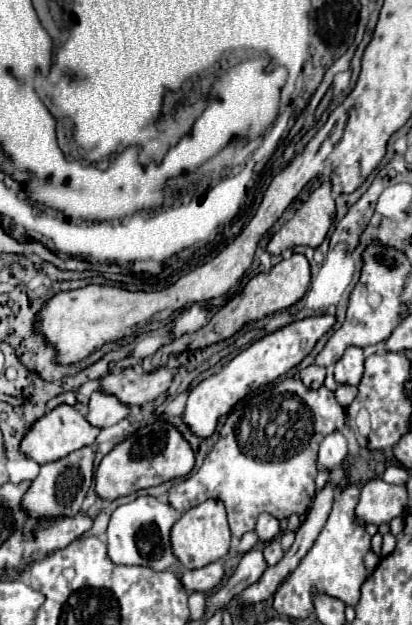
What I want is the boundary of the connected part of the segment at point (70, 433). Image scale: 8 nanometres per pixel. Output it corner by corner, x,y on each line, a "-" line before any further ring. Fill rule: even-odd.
61,403
55,409
51,409
49,413
45,413
41,419
35,419
31,423
31,427
27,429
27,433
23,435
23,439
19,443
19,451
23,455
27,455
29,459
37,461
39,465
43,465
43,463
57,461
85,445
91,445
95,441
97,433
99,433
99,429
91,427
91,423
75,407

